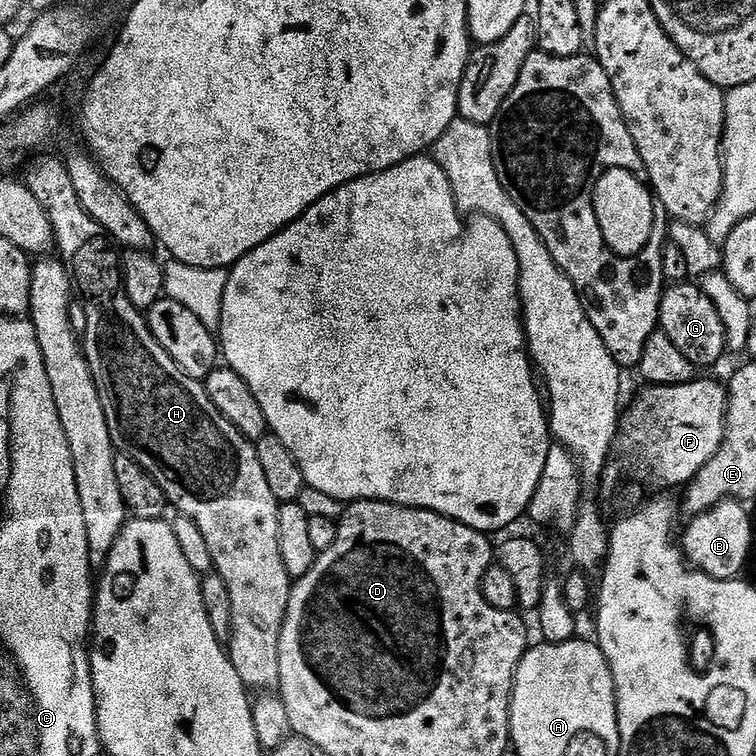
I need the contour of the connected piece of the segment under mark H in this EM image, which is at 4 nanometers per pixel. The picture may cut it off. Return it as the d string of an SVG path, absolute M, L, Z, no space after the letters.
M33 155L27 161L26 183L30 194L42 202L46 218L50 218L52 239L59 259L66 262L75 295L86 310L82 343L90 374L94 374L94 386L98 386L98 395L102 397L102 410L106 410L110 438L119 451L134 458L134 462L138 462L138 466L142 466L154 478L154 482L162 486L169 505L177 508L175 511L179 515L198 522L198 530L202 530L206 546L210 546L213 569L230 589L234 622L227 654L234 670L238 670L238 678L242 678L245 688L249 690L275 689L280 682L278 646L294 583L293 577L286 574L282 553L278 550L278 510L281 501L274 498L266 482L266 474L262 474L255 443L243 436L219 412L210 400L205 385L187 376L178 362L174 362L174 358L170 358L170 354L158 346L154 334L148 329L145 313L130 302L124 292L124 277L120 274L122 256L118 245L102 226L98 226L98 222L94 222L94 218L90 218L90 214L86 214L86 210L82 210L82 202L78 202L67 163L56 156L44 155Z

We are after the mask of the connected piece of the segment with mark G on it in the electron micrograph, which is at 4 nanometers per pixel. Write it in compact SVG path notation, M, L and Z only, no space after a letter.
M672 282L665 287L664 297L660 300L658 328L659 331L666 334L666 338L670 338L670 342L674 342L674 346L678 346L678 350L682 350L682 354L686 354L686 358L690 358L690 362L695 364L697 369L704 370L704 368L710 367L711 364L718 363L728 352L726 326L722 322L718 310L714 310L714 302L710 302L710 298L706 298L706 294L700 289L699 283Z

